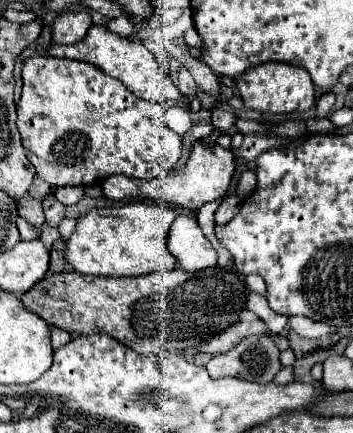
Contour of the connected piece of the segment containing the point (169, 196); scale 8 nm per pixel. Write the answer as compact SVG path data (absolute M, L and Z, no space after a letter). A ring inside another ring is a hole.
M196 140L190 152L188 162L172 174L158 176L152 180L134 180L122 174L108 176L102 182L102 192L110 200L124 200L124 198L158 198L170 204L178 204L186 210L198 210L206 202L222 198L230 186L234 174L234 156L230 150L224 150L218 144L206 144L204 140Z

